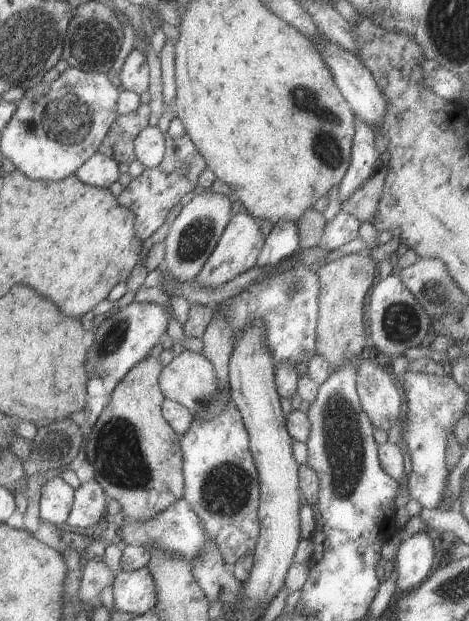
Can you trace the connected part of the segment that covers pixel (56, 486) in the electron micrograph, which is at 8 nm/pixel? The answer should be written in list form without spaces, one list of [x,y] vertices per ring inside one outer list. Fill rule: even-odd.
[[[61,477],[51,479],[42,492],[42,518],[51,524],[68,522],[75,489]]]

